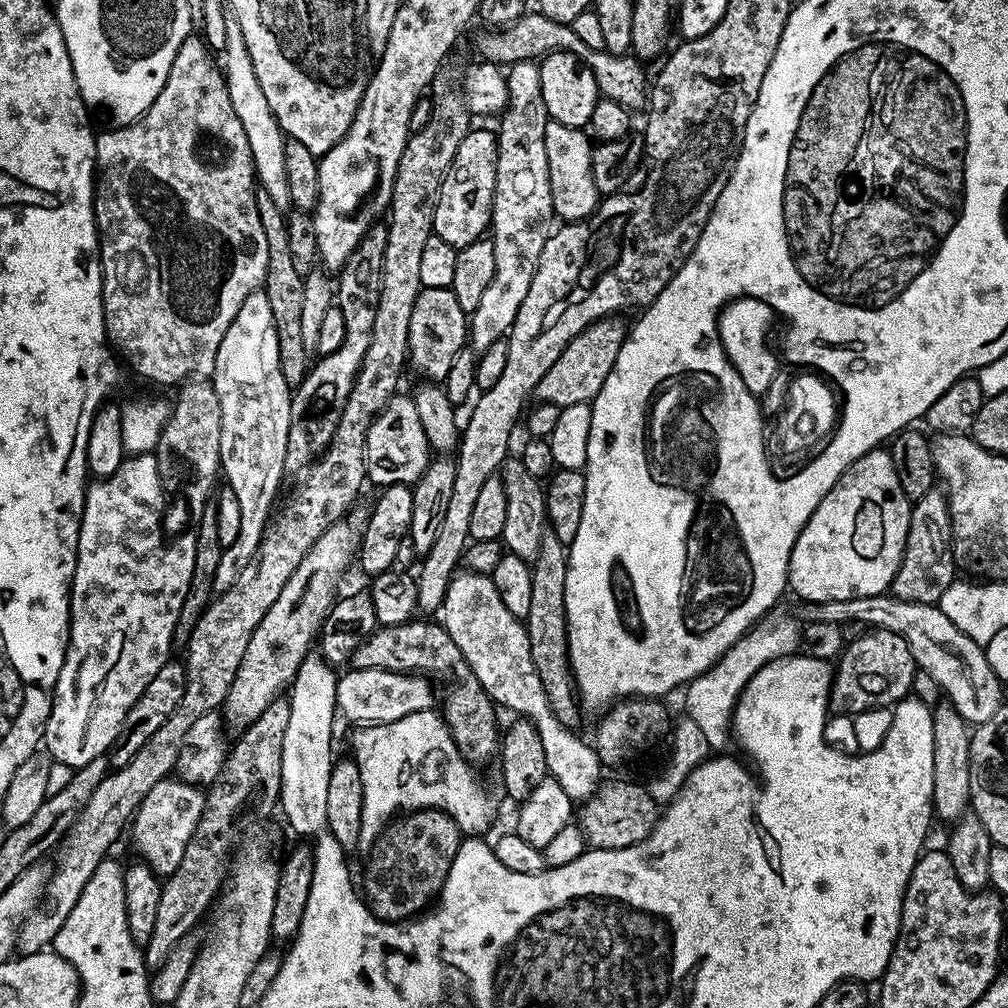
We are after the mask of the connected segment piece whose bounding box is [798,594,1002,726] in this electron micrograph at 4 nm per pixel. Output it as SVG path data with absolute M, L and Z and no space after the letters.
M891 594L879 596L859 596L849 600L831 600L814 604L804 602L799 605L799 619L804 622L834 622L842 625L852 619L862 622L869 629L885 628L897 632L910 646L910 654L914 658L917 669L927 672L934 678L939 691L962 714L969 725L985 724L1000 709L1002 682L990 670L990 662L986 658L983 647L974 642L936 604L902 601Z

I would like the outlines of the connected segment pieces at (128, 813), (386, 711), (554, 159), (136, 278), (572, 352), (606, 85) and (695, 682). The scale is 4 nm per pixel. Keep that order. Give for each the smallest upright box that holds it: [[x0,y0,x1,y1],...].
[[15,75,470,955],[335,668,433,726],[546,119,598,221],[94,34,270,386],[534,315,629,409],[476,11,650,110],[683,607,801,750]]

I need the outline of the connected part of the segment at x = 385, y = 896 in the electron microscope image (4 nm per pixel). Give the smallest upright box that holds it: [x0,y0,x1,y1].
[362,808,462,921]

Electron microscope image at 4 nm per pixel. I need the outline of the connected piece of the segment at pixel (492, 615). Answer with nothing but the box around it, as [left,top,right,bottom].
[438,570,602,802]

